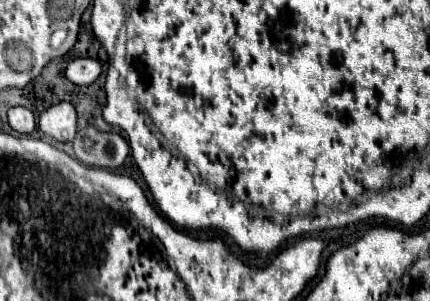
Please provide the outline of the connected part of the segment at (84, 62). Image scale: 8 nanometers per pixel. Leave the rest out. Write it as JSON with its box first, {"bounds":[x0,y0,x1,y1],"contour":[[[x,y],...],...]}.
{"bounds":[66,58,102,86],"contour":[[[74,58],[66,66],[66,78],[76,86],[88,86],[92,84],[102,72],[102,66],[94,58]]]}

